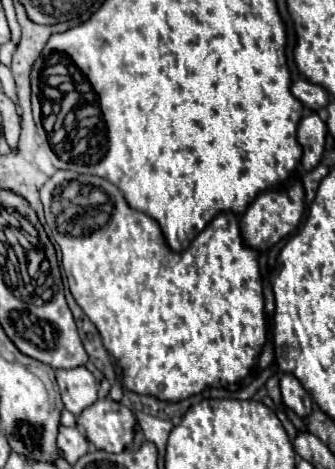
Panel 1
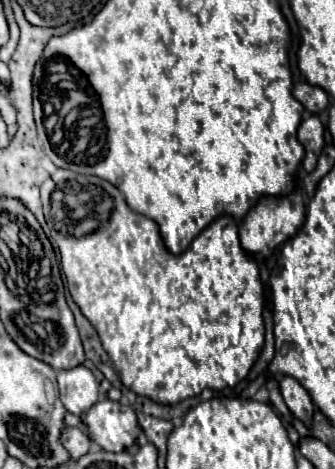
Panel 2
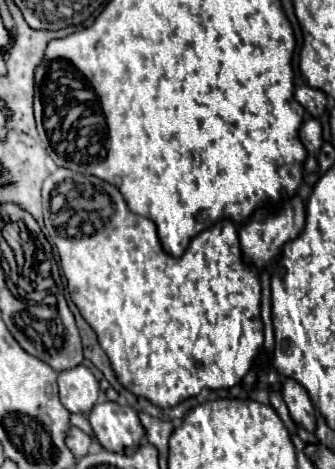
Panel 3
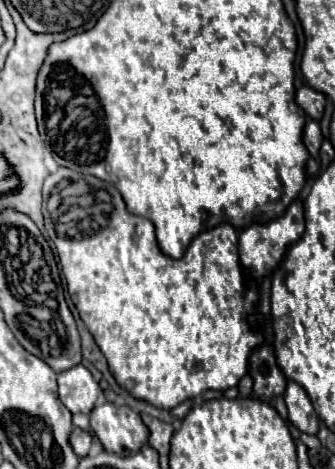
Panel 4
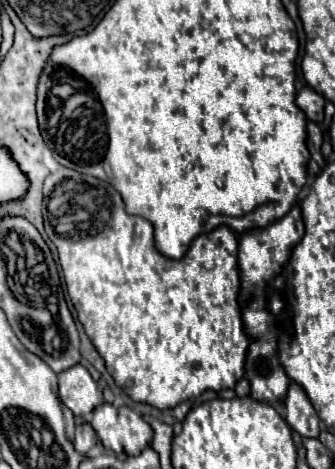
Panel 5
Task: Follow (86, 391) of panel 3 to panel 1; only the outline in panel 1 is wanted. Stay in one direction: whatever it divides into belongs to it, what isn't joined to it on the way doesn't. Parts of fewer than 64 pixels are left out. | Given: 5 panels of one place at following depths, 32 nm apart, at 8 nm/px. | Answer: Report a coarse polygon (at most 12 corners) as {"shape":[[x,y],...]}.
{"shape":[[56,370],[64,408],[78,416],[96,402],[94,374]]}

